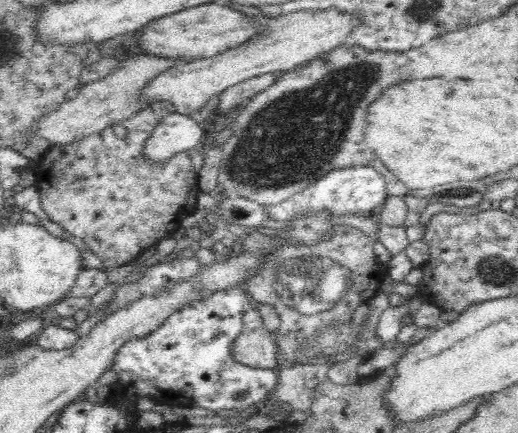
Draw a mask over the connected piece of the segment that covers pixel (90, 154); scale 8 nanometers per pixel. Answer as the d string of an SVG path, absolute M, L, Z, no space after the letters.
M154 101L150 107L138 111L130 119L119 122L127 129L125 137L116 136L114 126L106 127L79 140L64 145L52 145L36 160L33 167L36 177L34 184L40 194L41 208L69 235L84 241L87 249L101 259L100 265L118 267L132 264L135 258L162 239L172 238L181 225L189 222L190 216L198 211L199 174L192 167L187 151L172 155L164 163L149 163L143 157L145 143L156 125L168 113L174 112L176 108L172 102Z

